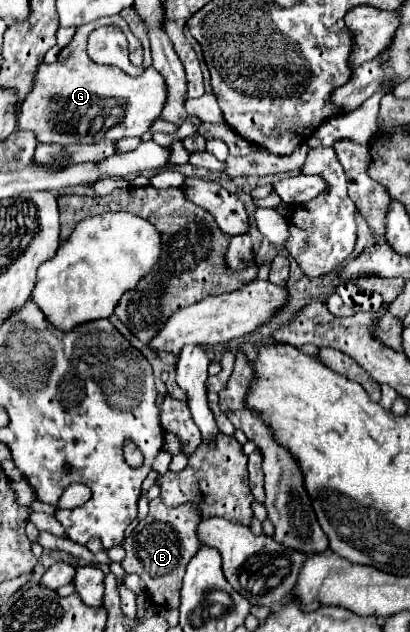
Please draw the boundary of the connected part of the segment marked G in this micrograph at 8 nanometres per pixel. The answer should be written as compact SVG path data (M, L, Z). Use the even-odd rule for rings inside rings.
M102 20L80 26L72 42L60 50L58 60L40 64L34 76L34 86L24 98L18 114L18 128L36 134L44 144L90 144L96 140L120 140L126 136L142 136L150 132L152 124L160 118L168 88L164 78L146 68L140 76L128 76L118 66L96 64L86 54L88 34L102 26ZM58 94L58 104L50 104L50 96ZM120 112L124 118L106 118L106 114Z

